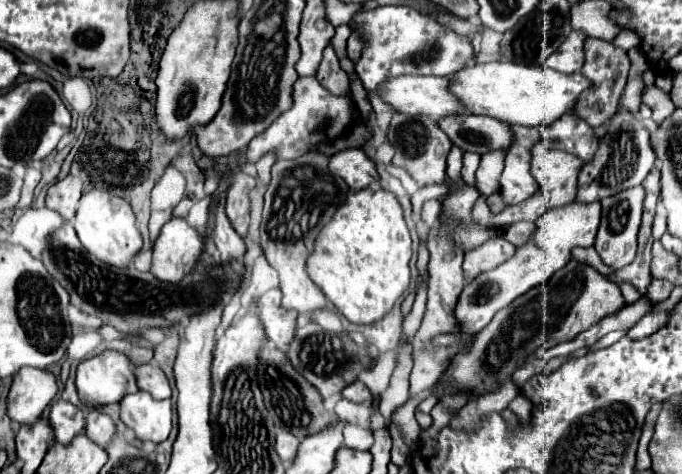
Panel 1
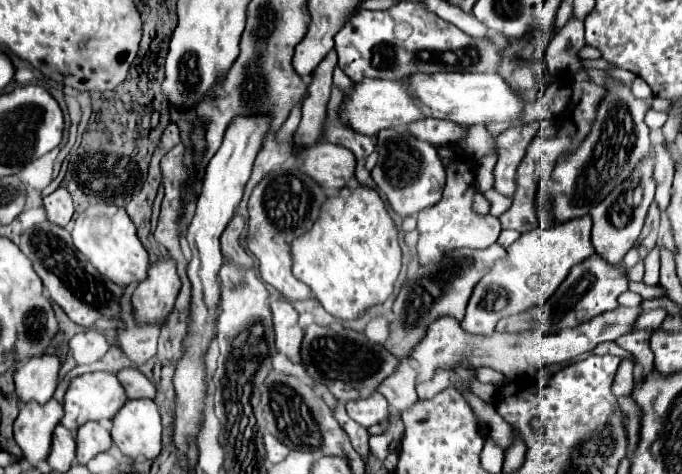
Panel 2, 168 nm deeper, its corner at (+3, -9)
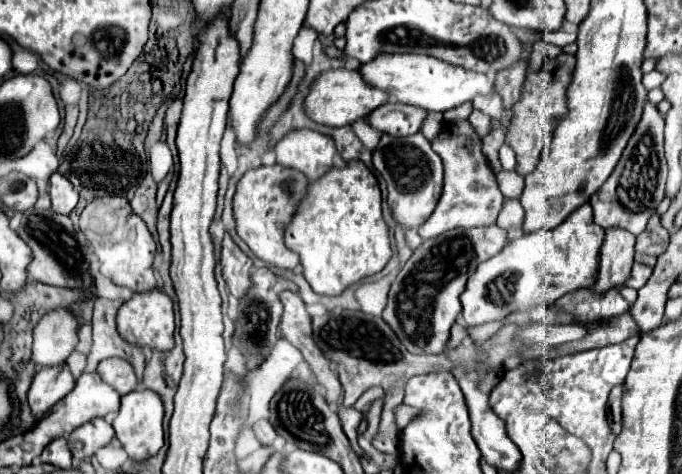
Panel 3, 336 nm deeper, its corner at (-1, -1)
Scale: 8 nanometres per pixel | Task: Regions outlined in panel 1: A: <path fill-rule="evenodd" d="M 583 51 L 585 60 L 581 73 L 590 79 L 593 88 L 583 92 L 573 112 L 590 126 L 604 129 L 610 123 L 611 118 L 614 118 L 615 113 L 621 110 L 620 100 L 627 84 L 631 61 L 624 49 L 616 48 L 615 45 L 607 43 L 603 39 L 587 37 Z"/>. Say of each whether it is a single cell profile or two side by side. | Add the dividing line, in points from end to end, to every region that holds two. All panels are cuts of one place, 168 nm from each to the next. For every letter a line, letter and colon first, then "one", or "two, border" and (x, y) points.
A: one

